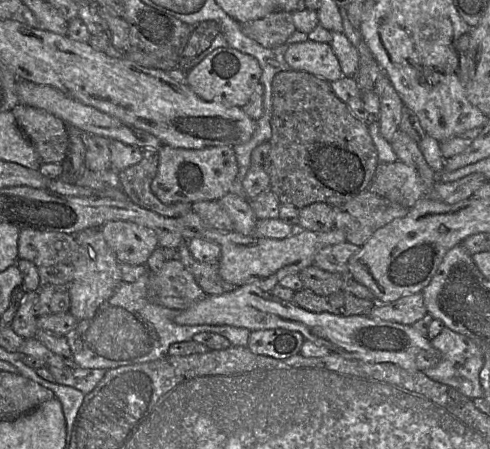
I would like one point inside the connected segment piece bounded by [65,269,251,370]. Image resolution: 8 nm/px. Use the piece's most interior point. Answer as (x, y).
(128, 328)

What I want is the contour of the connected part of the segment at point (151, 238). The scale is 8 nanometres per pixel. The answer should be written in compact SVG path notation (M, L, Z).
M109 221L100 227L101 233L120 263L145 265L158 247L156 233L130 221Z

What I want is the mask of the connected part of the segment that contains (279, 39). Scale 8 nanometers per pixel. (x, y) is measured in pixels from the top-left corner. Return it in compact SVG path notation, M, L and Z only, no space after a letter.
M276 11L269 15L244 23L240 23L244 35L265 48L275 48L283 45L296 31L293 12Z

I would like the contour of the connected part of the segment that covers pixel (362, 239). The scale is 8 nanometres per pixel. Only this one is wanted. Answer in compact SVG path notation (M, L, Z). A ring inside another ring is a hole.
M366 190L347 203L333 207L333 210L335 228L345 232L347 242L362 247L379 228L396 218L406 216L410 209L398 203L391 202L373 191Z

